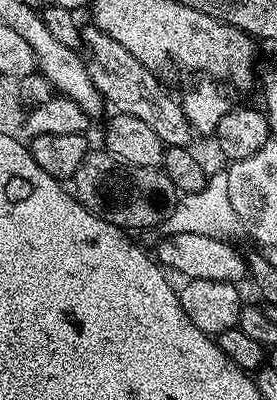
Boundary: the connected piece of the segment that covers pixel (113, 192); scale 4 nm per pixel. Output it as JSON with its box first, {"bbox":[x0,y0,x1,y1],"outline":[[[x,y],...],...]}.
{"bbox":[71,152,175,231],"outline":[[[89,152],[83,163],[79,163],[79,171],[75,171],[75,175],[71,178],[71,186],[73,185],[74,189],[72,192],[82,210],[94,213],[98,221],[111,223],[113,228],[122,231],[164,226],[175,204],[175,190],[171,179],[158,175],[153,185],[149,185],[150,170],[127,163],[114,153],[100,152]]]}

